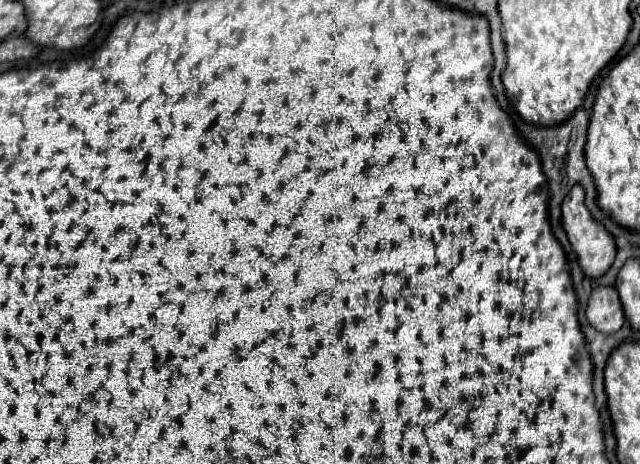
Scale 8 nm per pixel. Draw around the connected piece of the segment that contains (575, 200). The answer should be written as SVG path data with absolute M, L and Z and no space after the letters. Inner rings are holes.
M574 185L570 189L570 193L564 197L564 201L562 201L562 225L564 225L566 233L568 233L568 241L570 241L570 245L574 249L574 253L578 255L578 263L580 263L584 275L590 277L590 279L602 277L610 269L610 265L614 263L616 245L614 245L612 235L600 223L596 223L590 217L588 209L584 205L584 189L582 189L582 185Z

